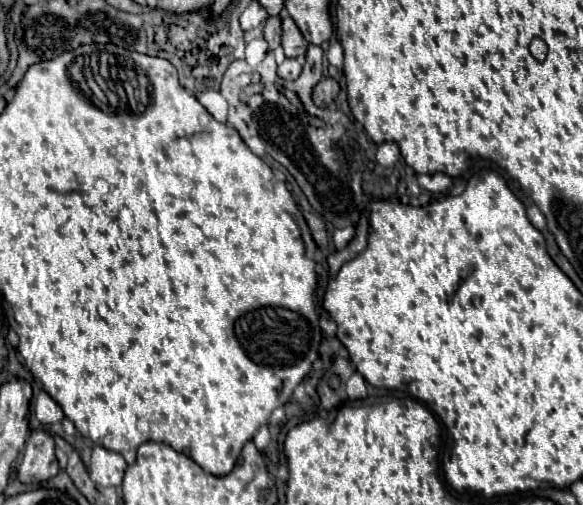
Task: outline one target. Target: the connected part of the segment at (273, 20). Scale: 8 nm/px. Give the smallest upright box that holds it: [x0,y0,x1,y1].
[265,16,281,52]

